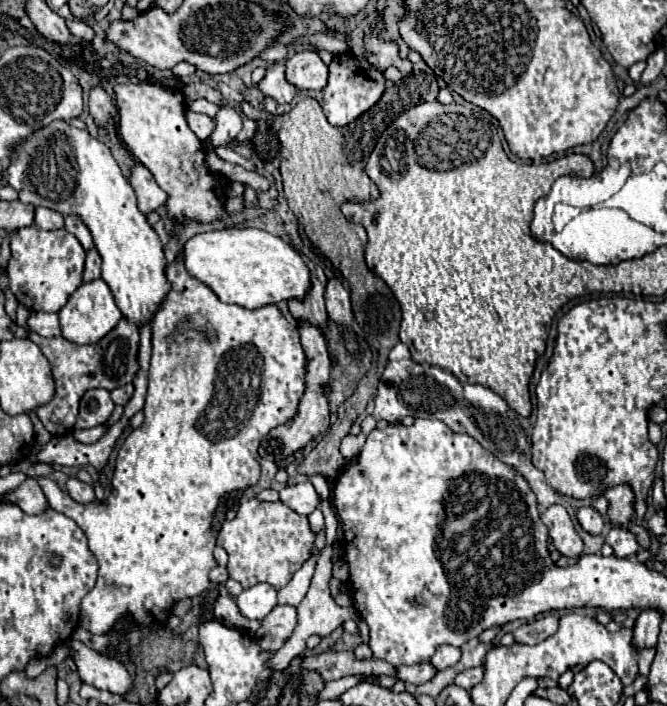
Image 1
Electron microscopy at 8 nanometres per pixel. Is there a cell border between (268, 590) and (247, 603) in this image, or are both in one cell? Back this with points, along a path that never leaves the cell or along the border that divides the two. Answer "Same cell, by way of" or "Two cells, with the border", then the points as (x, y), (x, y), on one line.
Same cell, by way of (270, 595), (258, 594)

